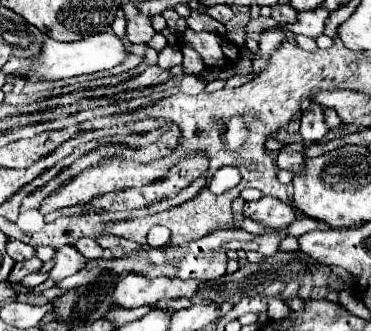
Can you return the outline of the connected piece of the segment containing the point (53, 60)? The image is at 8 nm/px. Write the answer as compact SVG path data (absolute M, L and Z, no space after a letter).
M96 33L90 37L84 37L80 41L54 41L46 39L40 57L34 59L30 73L24 77L26 81L54 81L54 79L66 79L66 77L78 77L86 73L96 73L104 69L112 69L120 65L128 57L128 51L124 47L124 41L114 33Z

